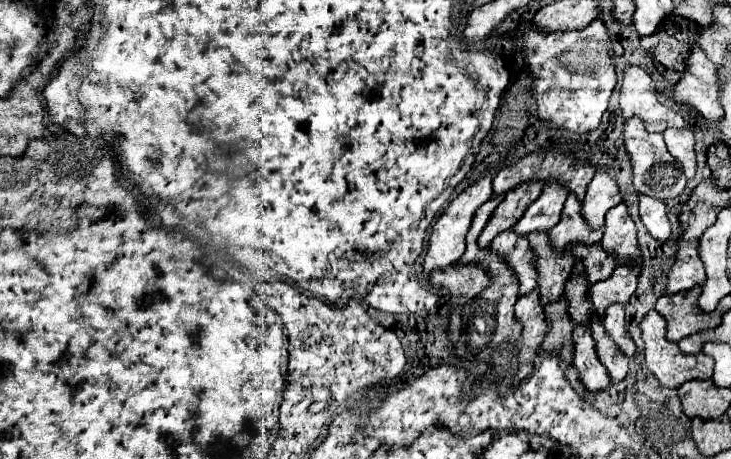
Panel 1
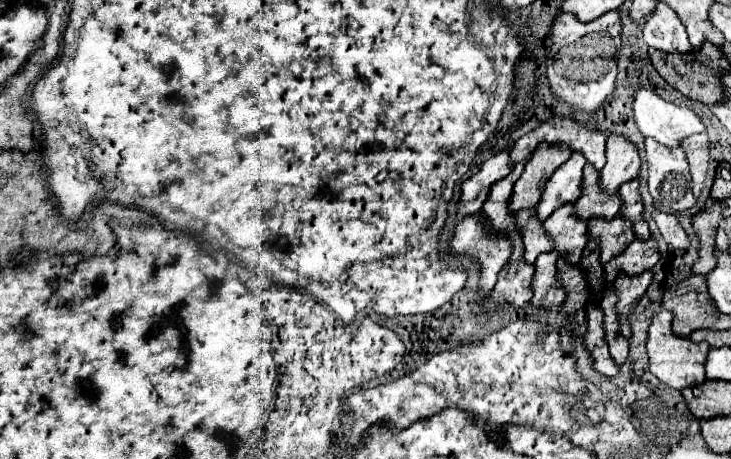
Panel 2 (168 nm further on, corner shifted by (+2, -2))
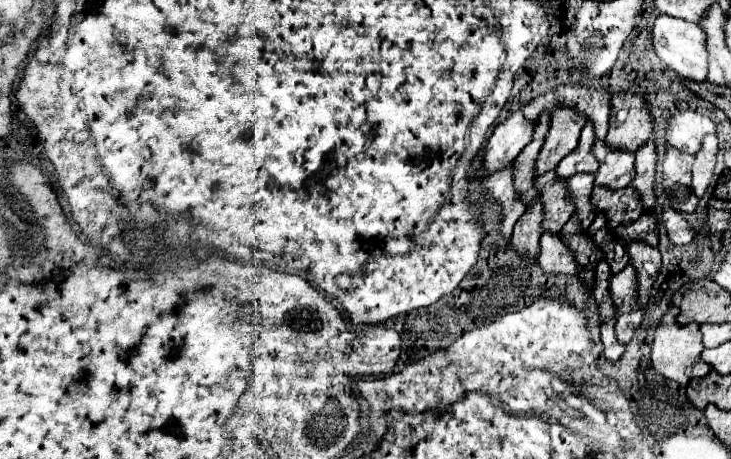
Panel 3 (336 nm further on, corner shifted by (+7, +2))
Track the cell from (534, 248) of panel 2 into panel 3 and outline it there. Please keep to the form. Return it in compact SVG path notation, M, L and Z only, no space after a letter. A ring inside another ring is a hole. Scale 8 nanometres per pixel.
M548 171L546 175L540 175L536 179L538 199L544 207L544 219L542 219L542 229L544 231L560 231L562 225L572 217L574 207L568 201L566 193L566 183L556 177L554 171Z

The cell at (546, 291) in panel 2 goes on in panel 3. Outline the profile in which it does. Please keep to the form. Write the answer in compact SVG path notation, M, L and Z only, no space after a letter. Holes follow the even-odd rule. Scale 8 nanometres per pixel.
M544 231L540 237L538 265L542 267L544 273L550 273L550 275L576 275L578 271L578 265L572 253L564 247L560 237L548 231Z

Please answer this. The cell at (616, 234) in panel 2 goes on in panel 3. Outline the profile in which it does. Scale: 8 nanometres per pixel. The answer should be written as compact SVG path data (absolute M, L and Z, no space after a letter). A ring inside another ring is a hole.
M594 187L590 203L598 213L604 213L608 219L608 229L616 229L618 225L632 223L642 215L642 203L638 193L632 187L624 187L620 191L612 191L606 187Z

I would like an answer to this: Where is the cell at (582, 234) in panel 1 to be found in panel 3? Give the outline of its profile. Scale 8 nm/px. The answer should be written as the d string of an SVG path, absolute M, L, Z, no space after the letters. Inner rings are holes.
M596 143L592 155L598 159L600 167L596 171L596 185L612 187L614 191L620 187L628 187L634 175L634 155L624 151L614 151L606 143Z

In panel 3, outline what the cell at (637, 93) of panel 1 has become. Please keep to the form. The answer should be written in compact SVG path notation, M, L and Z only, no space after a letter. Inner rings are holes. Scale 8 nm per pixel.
M686 109L664 117L664 133L668 145L694 155L700 149L702 137L714 133L714 123L706 115Z

